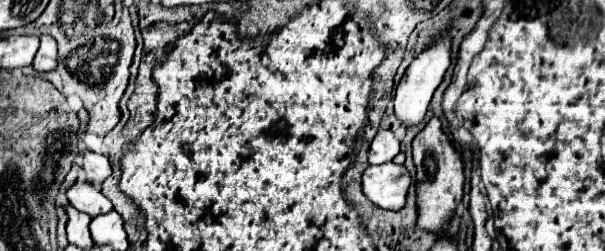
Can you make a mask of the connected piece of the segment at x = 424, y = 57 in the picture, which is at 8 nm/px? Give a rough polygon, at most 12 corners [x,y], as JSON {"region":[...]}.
{"region":[[441,38],[413,60],[395,90],[395,116],[425,120],[451,62]]}

